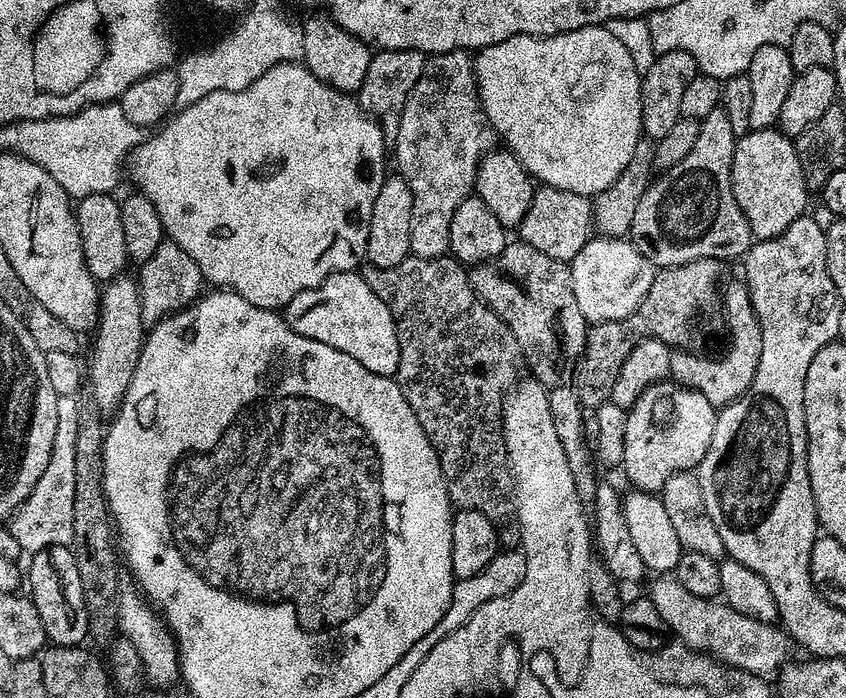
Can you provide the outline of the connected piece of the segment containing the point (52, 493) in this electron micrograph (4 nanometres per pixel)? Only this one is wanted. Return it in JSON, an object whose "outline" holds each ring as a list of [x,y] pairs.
{"outline":[[[72,394],[58,395],[58,430],[50,462],[38,478],[38,486],[11,517],[10,527],[21,553],[42,552],[54,546],[71,545],[74,538],[75,451],[78,439],[78,404]]]}

